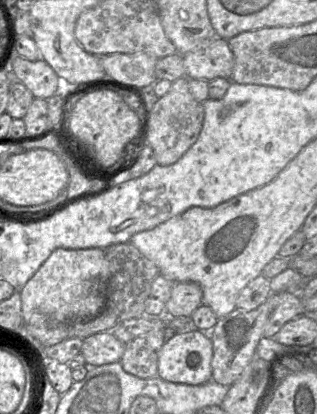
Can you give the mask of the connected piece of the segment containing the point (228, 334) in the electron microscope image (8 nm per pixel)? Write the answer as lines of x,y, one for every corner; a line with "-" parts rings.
272,293
258,308
251,311
233,310
228,315
219,318
210,331
213,345
211,361
212,379
221,385
231,386
244,372
250,362
256,357
256,348
263,337
264,326
280,302
280,293

